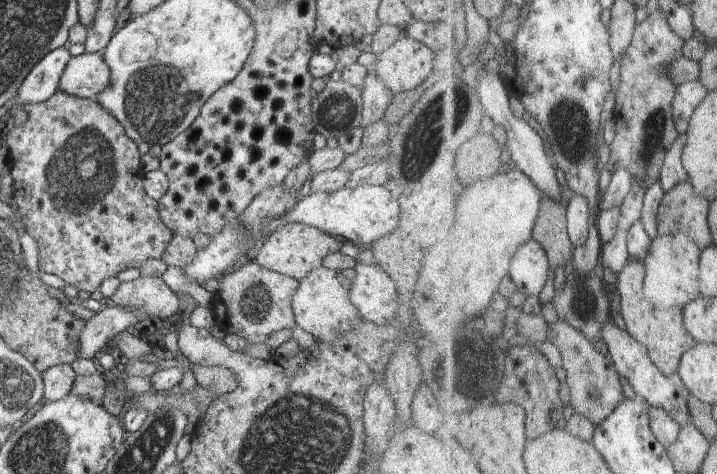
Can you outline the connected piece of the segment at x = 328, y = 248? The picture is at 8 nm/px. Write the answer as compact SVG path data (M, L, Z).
M288 223L276 230L269 238L264 238L264 245L256 254L257 263L268 270L302 280L314 268L322 267L324 258L330 252L338 252L342 243L338 238L314 226L302 223Z

